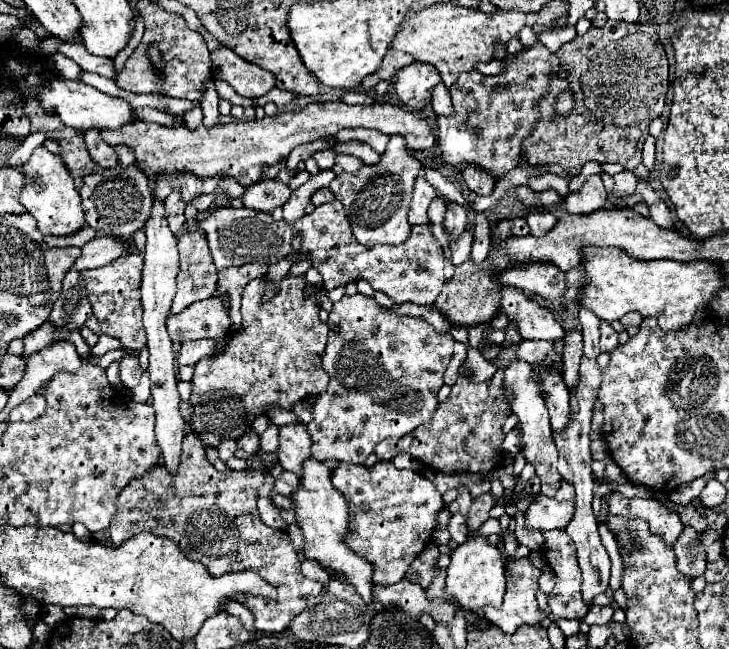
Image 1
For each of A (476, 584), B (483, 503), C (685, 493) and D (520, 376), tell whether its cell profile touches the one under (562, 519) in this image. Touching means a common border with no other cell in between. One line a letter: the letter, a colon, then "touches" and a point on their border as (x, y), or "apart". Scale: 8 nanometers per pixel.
A: apart
B: apart
C: apart
D: touches (547, 496)

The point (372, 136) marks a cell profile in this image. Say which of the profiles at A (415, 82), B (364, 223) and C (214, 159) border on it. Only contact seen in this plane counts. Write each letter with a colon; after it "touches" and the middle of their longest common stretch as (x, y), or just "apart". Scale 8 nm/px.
A: apart
B: touches (386, 146)
C: touches (363, 127)

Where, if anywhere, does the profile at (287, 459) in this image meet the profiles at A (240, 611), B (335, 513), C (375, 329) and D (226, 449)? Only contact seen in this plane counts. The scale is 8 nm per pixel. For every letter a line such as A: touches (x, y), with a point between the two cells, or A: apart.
A: apart
B: touches (301, 466)
C: touches (310, 439)
D: apart

